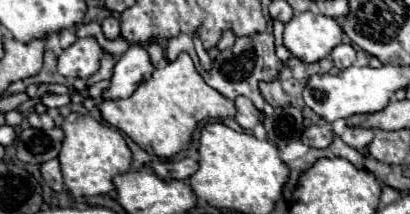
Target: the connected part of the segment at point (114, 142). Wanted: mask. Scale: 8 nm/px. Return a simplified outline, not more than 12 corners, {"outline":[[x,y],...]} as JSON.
{"outline":[[89,114],[63,120],[59,162],[73,196],[113,194],[123,136]]}

